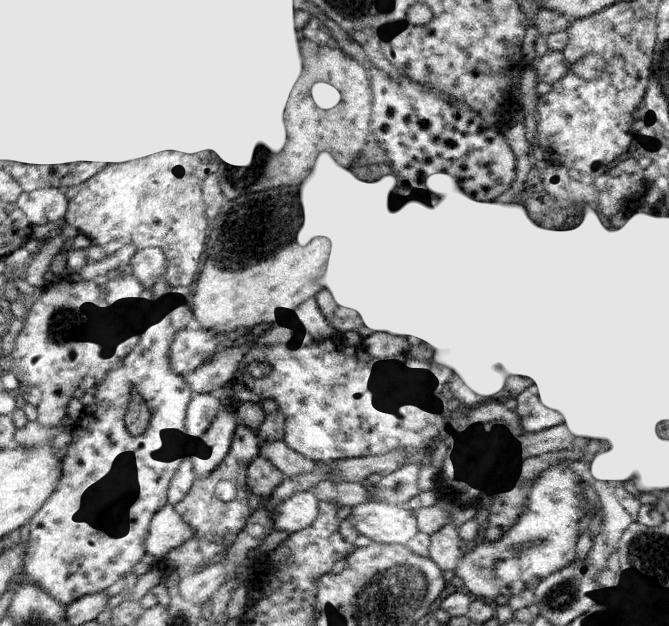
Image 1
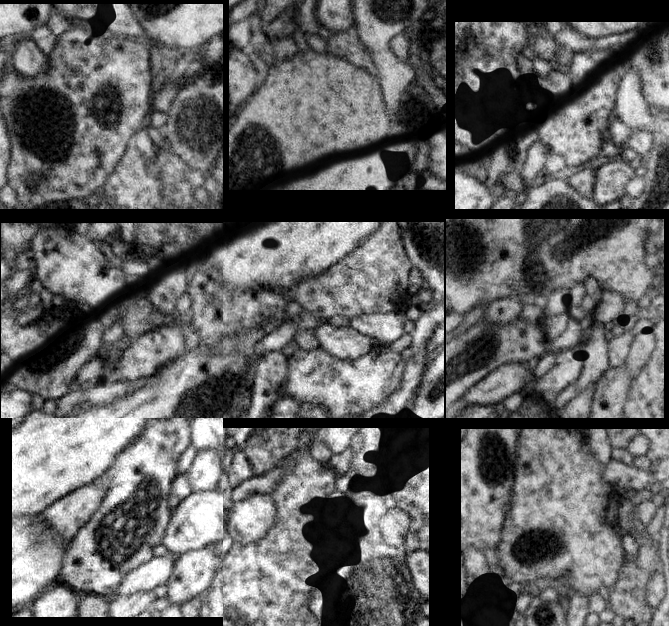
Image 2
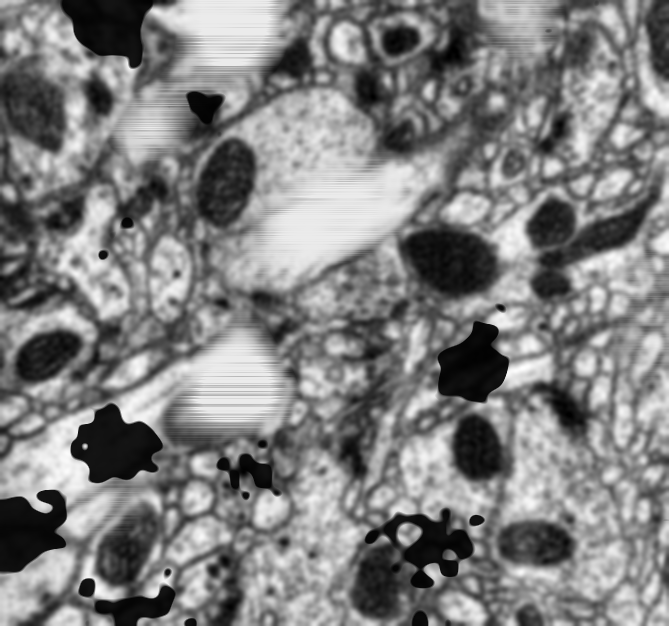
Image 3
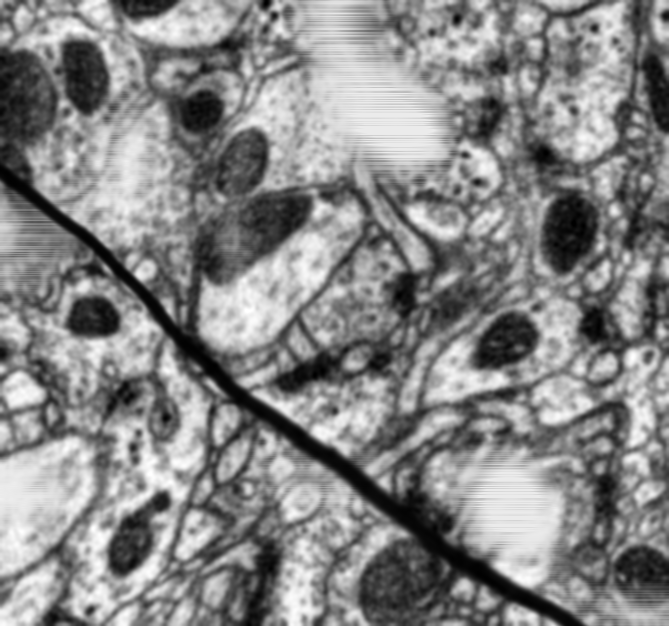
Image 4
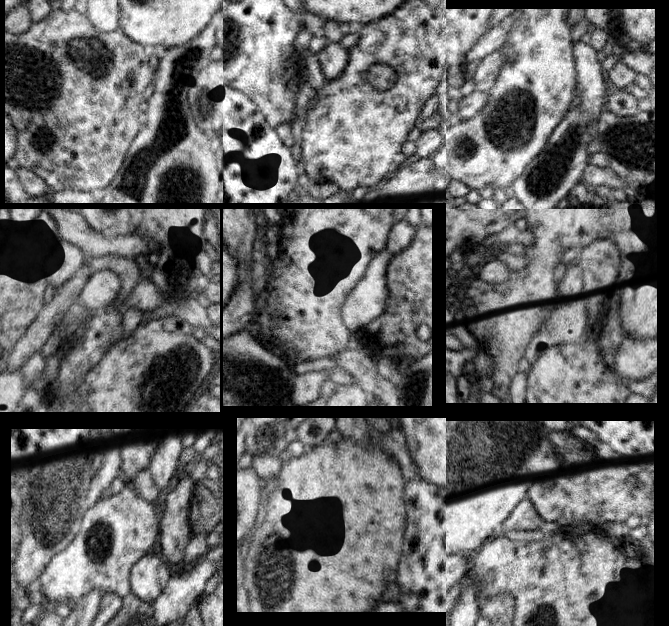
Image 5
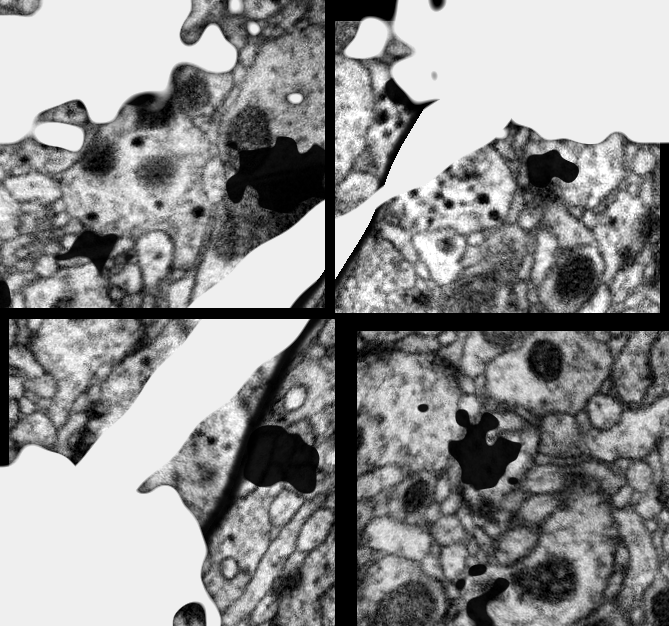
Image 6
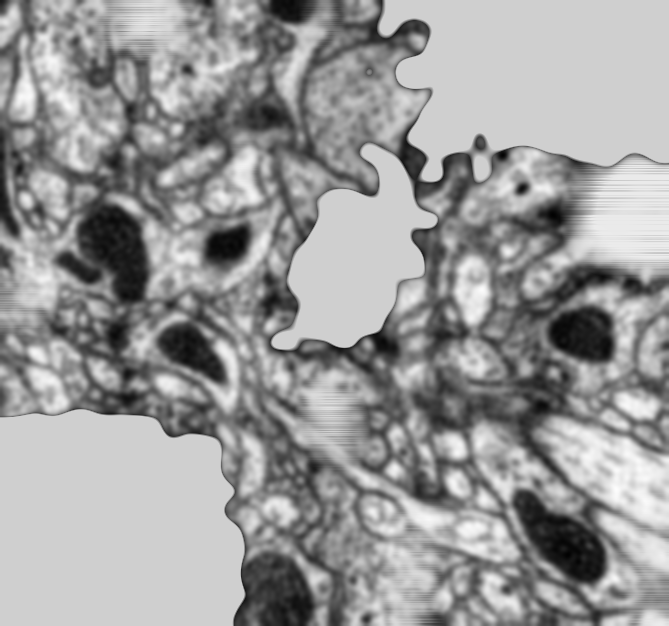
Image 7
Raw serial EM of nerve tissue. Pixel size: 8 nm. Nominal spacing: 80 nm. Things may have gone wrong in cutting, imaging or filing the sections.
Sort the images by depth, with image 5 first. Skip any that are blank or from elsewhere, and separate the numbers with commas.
5, 6, 1, 4, 7, 2, 3

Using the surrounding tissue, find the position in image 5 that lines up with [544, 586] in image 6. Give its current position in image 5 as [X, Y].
[505, 132]

